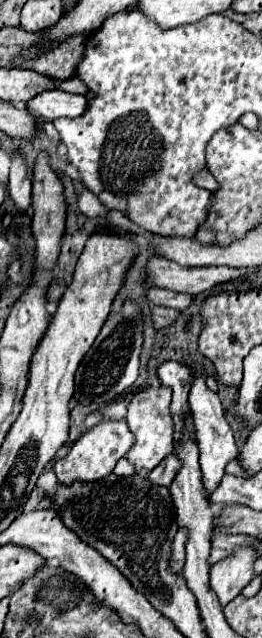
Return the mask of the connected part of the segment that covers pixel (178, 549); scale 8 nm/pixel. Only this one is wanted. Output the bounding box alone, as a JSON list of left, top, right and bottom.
[169,527,185,573]

